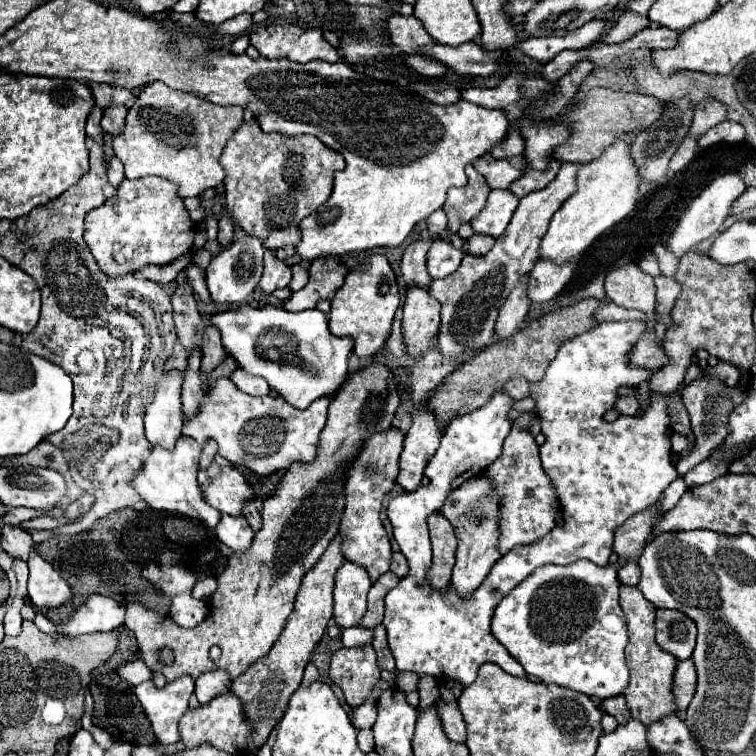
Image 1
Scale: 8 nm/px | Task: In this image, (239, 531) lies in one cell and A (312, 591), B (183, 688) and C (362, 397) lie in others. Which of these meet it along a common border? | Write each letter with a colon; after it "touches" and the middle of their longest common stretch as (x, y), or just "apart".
A: apart
B: apart
C: touches (248, 546)

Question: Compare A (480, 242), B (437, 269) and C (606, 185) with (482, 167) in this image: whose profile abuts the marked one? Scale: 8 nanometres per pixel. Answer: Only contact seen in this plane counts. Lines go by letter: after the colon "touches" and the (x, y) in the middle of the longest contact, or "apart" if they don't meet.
A: apart
B: apart
C: apart

